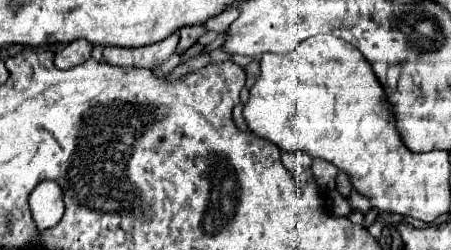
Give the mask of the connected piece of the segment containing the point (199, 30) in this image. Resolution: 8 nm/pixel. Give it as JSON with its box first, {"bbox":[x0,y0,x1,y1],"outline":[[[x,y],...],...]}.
{"bbox":[176,25,204,53],"outline":[[[192,25],[192,27],[182,27],[180,31],[178,31],[178,35],[180,35],[180,43],[178,43],[178,47],[176,47],[176,53],[184,53],[188,47],[192,47],[194,43],[196,43],[196,39],[200,37],[200,35],[204,35],[204,27],[202,25]]]}

